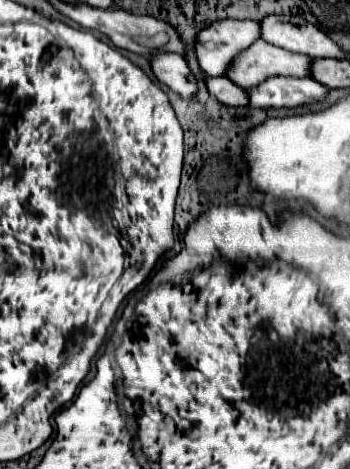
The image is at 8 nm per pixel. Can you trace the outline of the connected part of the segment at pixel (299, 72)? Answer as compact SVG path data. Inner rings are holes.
M257 39L233 59L229 69L225 71L225 77L245 89L259 85L261 81L265 81L265 77L273 75L309 77L309 65L309 57L285 51L281 47Z

